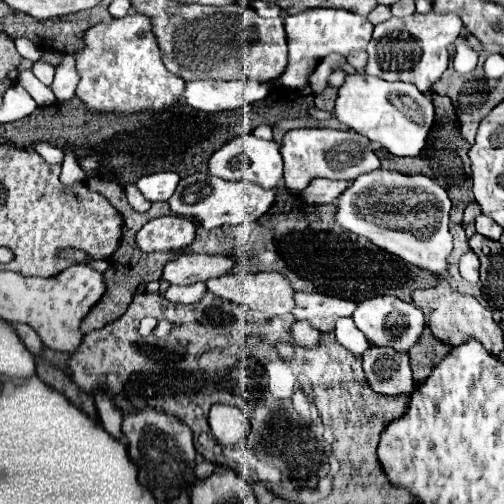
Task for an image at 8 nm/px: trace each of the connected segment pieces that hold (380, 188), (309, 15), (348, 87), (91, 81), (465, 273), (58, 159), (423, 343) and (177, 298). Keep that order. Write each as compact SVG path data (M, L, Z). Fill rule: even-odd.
M376 170L350 182L338 196L334 218L352 234L364 236L376 248L392 252L406 264L426 270L440 280L448 276L452 234L448 230L450 198L446 190L428 176L406 176L392 170Z
M308 8L300 14L284 18L284 30L288 38L288 66L280 78L274 80L276 86L288 90L300 90L308 84L310 74L316 64L328 54L336 52L348 56L356 50L364 50L372 38L374 26L360 14L338 8Z
M368 74L346 76L346 82L338 88L334 116L344 126L376 142L378 148L386 148L392 156L402 158L420 156L436 120L430 94L420 94L414 84L386 82Z
M128 14L108 24L90 26L82 32L82 42L84 46L74 52L80 76L76 96L90 112L136 114L142 110L168 108L182 98L186 82L166 70L146 16Z
M472 250L462 256L462 260L460 260L460 274L462 274L462 278L466 278L468 282L478 282L480 280L478 268L480 268L480 264L478 264L478 258L476 258L476 254Z
M40 142L36 144L36 152L48 162L48 164L62 164L62 158L64 158L64 152L56 146L50 146L46 142Z
M418 340L418 346L412 348L408 352L410 356L410 366L414 372L414 380L422 382L428 378L428 372L432 372L430 368L436 366L436 362L440 362L446 354L450 352L450 346L442 344L442 342L430 342L430 340Z
M198 282L192 286L170 286L164 294L164 298L168 298L170 302L176 304L198 304L202 300L202 296L206 294L206 284Z

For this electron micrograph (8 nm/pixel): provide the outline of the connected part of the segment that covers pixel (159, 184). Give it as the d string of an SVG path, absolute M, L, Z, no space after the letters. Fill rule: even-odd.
M158 172L150 176L142 176L138 180L138 190L144 194L150 202L166 202L174 194L180 182L180 176L176 172Z

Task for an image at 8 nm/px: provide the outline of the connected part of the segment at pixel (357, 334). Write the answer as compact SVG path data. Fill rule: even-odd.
M340 318L336 322L336 328L334 328L334 334L336 334L336 340L348 348L354 356L362 356L362 352L366 348L370 348L370 342L366 340L366 336L356 328L354 320L352 318Z

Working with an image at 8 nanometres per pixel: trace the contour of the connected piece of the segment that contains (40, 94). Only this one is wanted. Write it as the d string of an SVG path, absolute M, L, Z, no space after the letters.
M22 70L18 76L18 82L34 96L34 100L38 102L38 106L50 106L56 102L56 98L49 87L44 86L32 70Z

